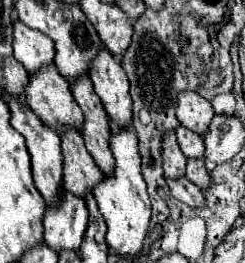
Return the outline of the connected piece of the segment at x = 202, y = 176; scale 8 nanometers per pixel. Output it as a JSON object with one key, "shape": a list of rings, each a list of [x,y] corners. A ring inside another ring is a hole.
{"shape":[[[187,158],[187,172],[185,172],[185,176],[187,176],[193,184],[197,184],[201,190],[209,188],[211,176],[209,176],[203,160],[191,160],[191,158]]]}

